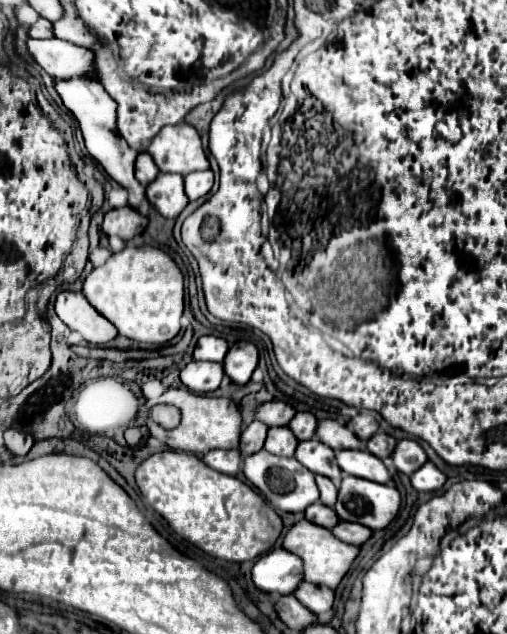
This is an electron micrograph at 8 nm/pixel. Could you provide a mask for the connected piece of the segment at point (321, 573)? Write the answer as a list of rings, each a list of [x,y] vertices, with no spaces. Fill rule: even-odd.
[[[306,518],[296,522],[288,530],[288,534],[284,536],[284,548],[294,552],[296,556],[300,556],[304,560],[304,580],[306,582],[312,582],[312,584],[318,584],[318,586],[328,586],[332,590],[338,588],[338,584],[342,582],[342,578],[350,570],[352,562],[360,554],[358,546],[352,546],[352,544],[338,540],[328,528],[322,528],[322,526],[310,522]]]

